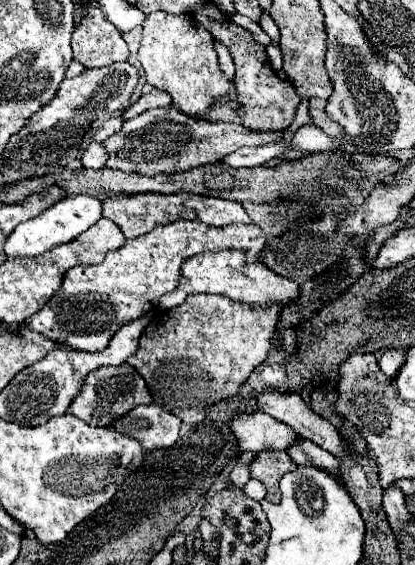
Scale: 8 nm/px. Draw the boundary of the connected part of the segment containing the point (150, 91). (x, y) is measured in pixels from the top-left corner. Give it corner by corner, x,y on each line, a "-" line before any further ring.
146,83
142,89
142,97
124,113
124,119
132,119
154,107
170,107
170,105
172,105
172,97
166,91
160,91
158,87

